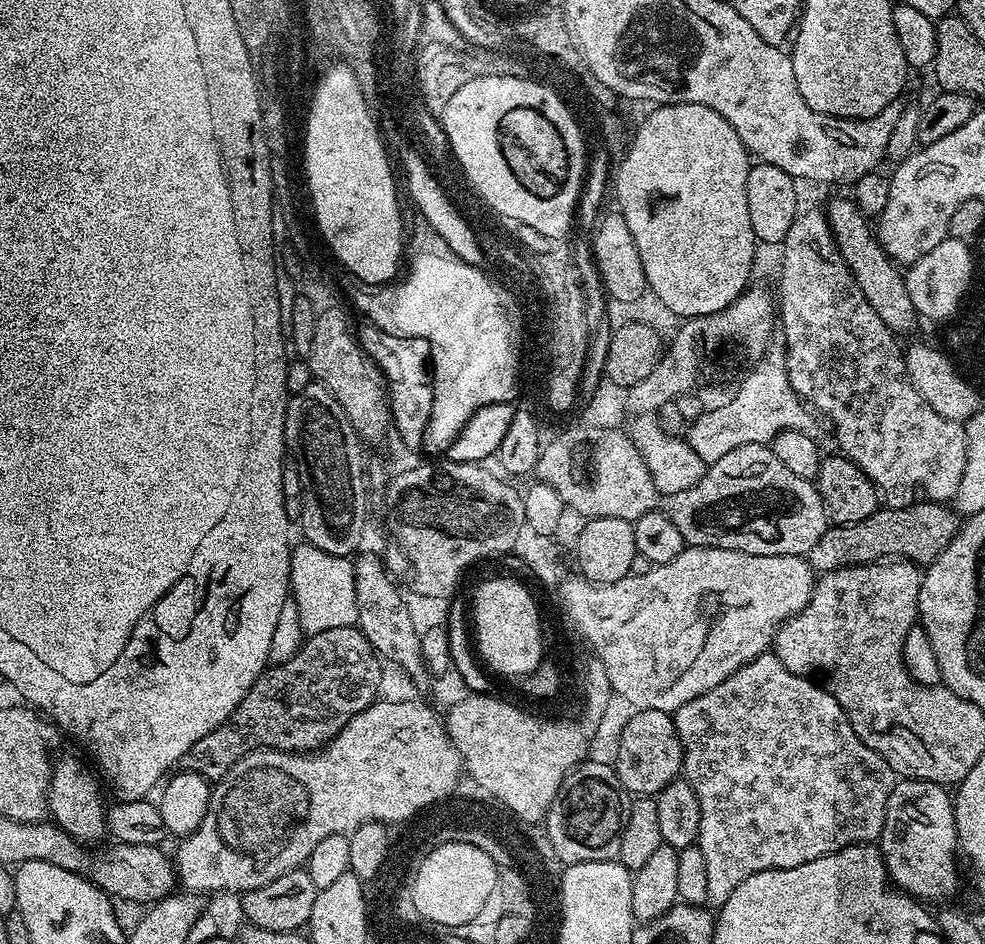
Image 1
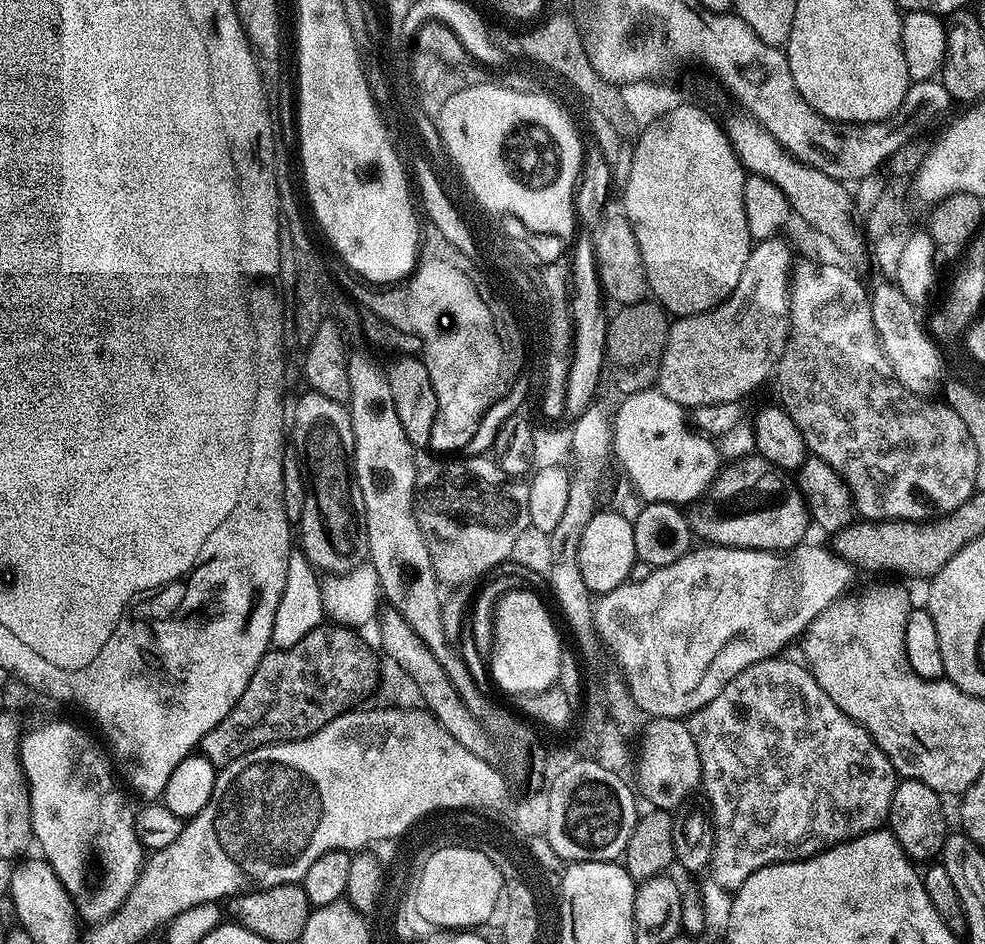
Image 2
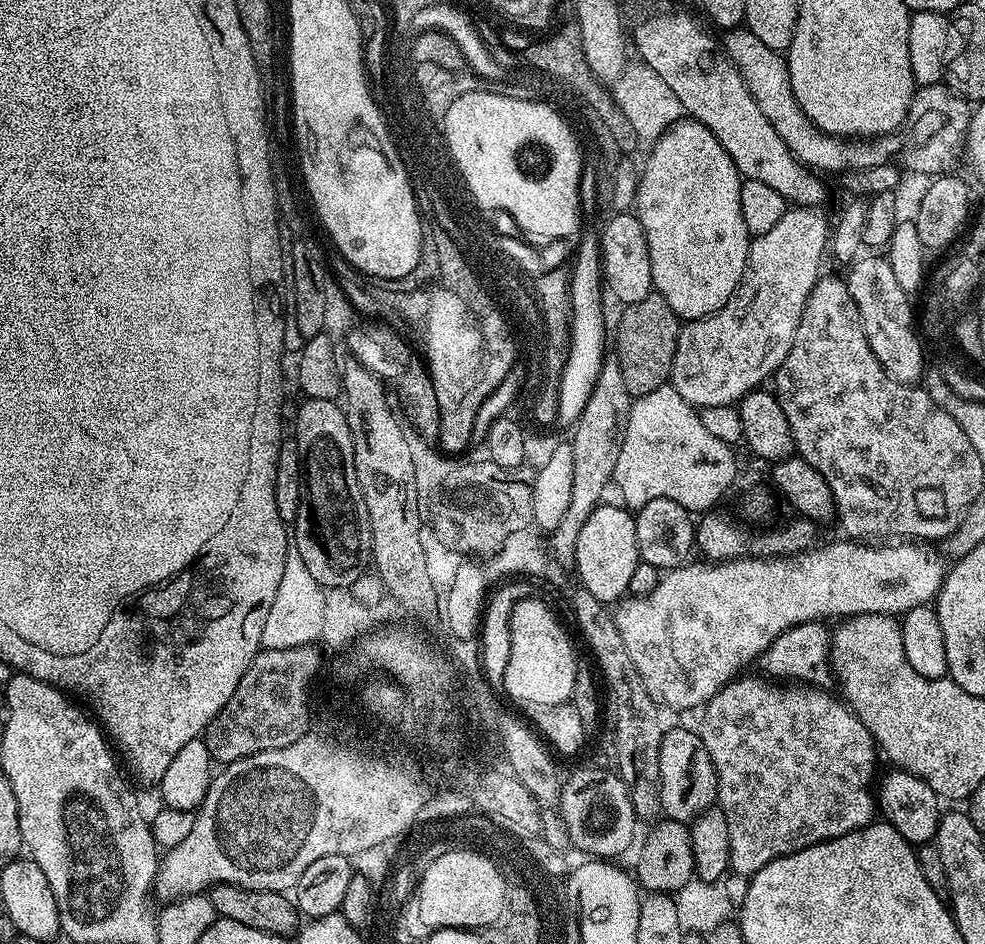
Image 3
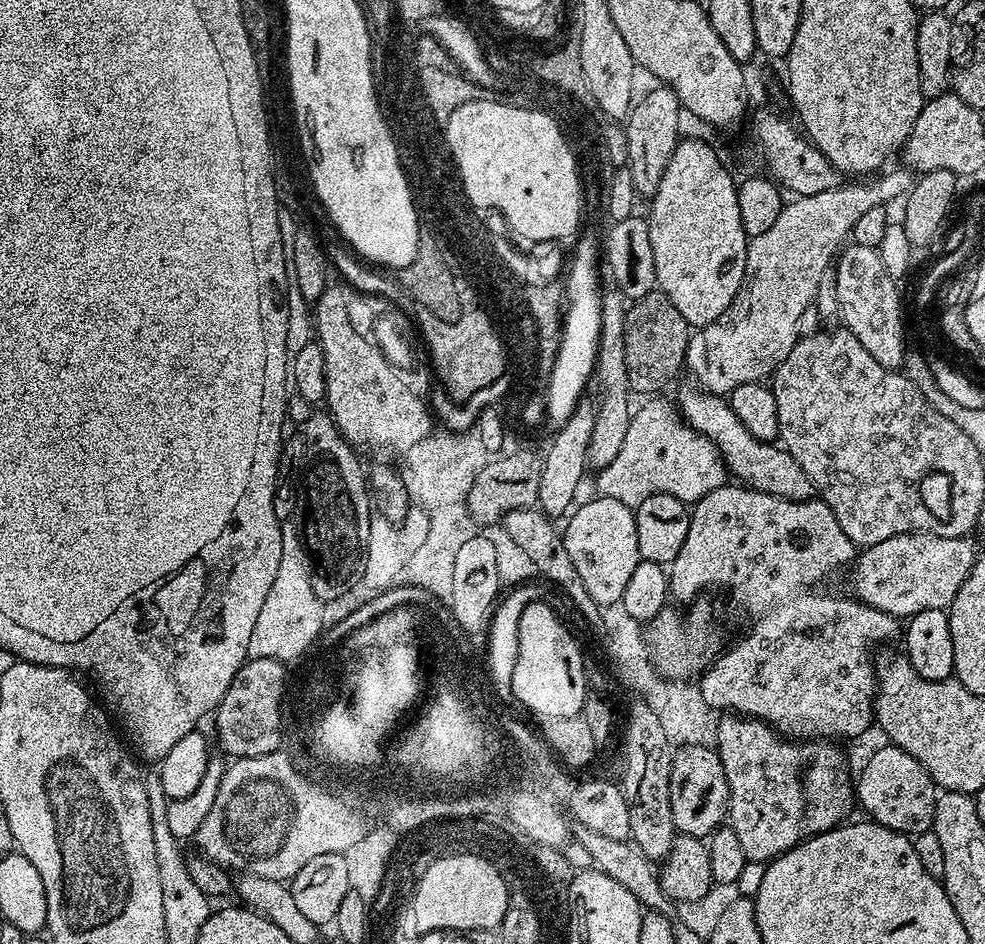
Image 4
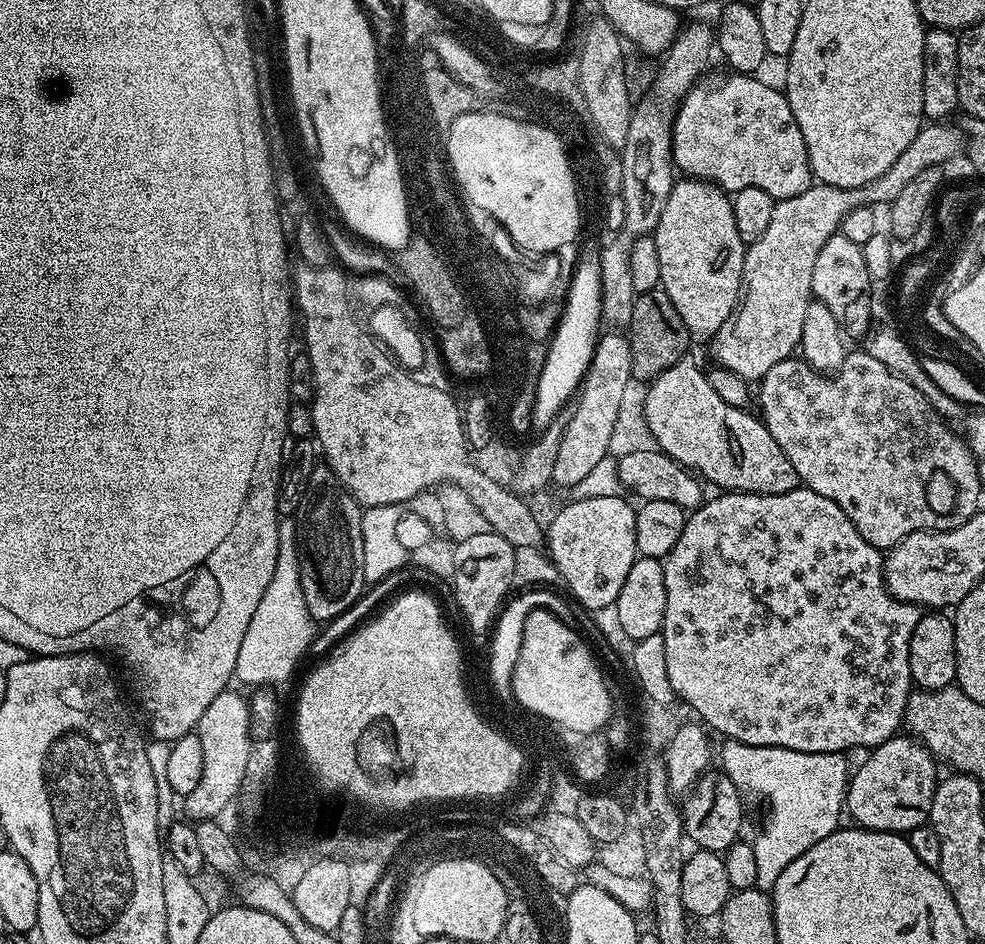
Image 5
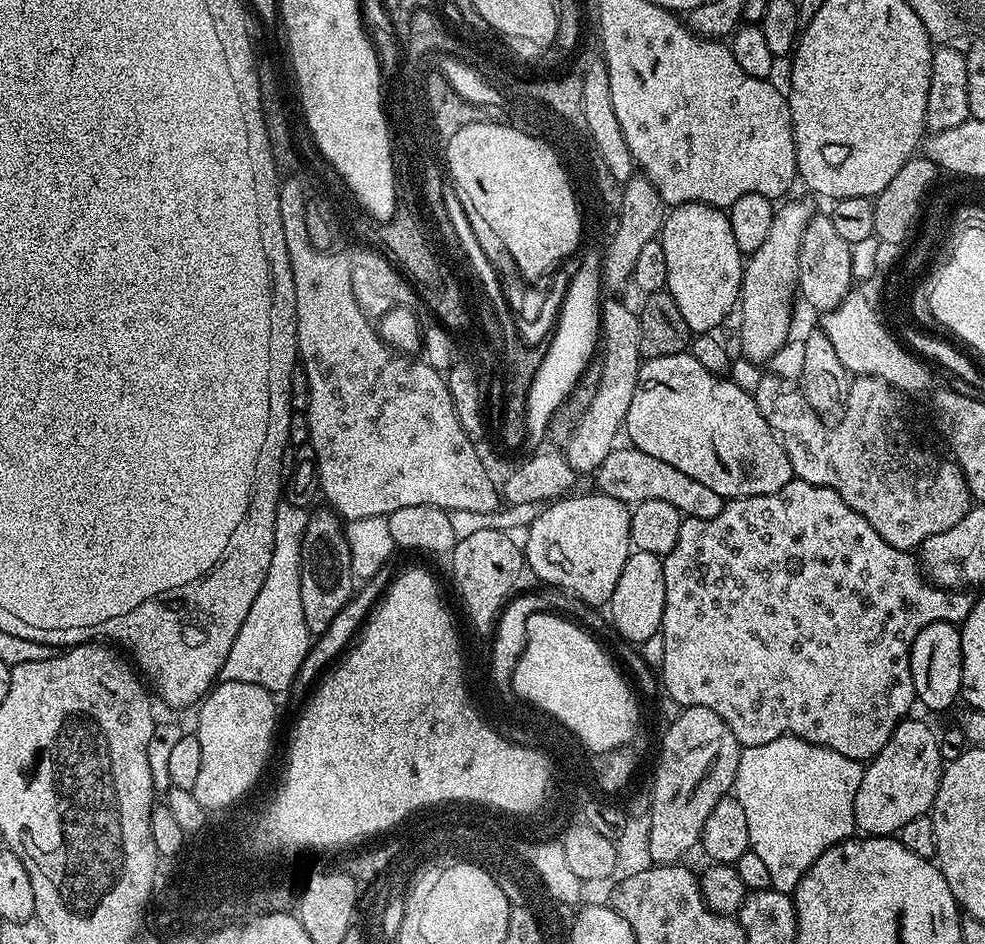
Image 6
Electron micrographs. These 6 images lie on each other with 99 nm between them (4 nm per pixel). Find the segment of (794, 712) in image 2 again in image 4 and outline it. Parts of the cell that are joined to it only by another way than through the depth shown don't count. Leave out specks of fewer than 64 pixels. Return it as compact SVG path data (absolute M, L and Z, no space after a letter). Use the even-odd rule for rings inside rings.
M724 714L719 717L719 724L716 728L716 738L714 747L716 753L720 755L722 770L726 774L728 783L728 814L727 823L738 834L738 843L742 846L742 854L748 862L771 862L782 852L788 852L809 836L816 836L820 832L828 832L831 828L839 828L841 824L849 819L848 811L854 808L854 776L848 773L848 760L844 757L844 752L840 748L835 748L832 742L793 742L791 739L782 738L771 724L766 724L762 720L754 720L739 714Z

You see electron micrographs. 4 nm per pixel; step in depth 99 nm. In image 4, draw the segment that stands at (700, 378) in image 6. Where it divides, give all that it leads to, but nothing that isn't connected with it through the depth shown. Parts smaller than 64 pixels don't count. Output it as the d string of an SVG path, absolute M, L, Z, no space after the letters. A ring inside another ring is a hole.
M692 388L686 389L680 396L679 415L695 432L702 433L707 440L714 442L729 473L733 477L737 476L735 477L737 481L743 482L747 487L754 488L758 492L786 498L790 502L813 499L814 489L806 470L802 470L802 466L794 462L789 452L785 452L783 447L775 443L754 438L754 434L750 434L750 430L746 430L746 426L738 422L738 414L734 414L727 399Z

